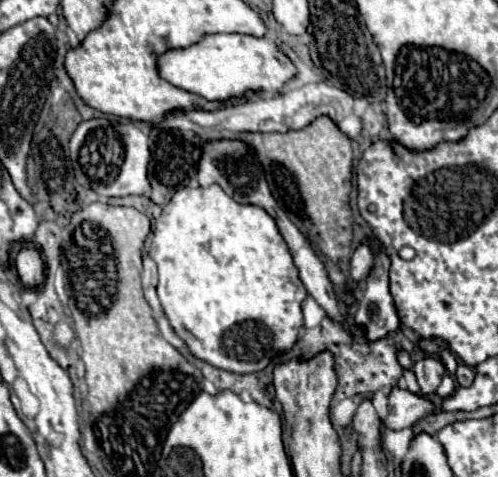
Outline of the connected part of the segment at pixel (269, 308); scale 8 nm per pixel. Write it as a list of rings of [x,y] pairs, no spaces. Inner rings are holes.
[[[184,184],[181,186],[171,202],[167,206],[163,206],[163,212],[161,216],[157,218],[155,222],[155,228],[153,228],[153,238],[151,238],[151,246],[149,246],[149,256],[157,262],[157,268],[159,268],[159,282],[157,282],[157,296],[161,300],[161,306],[163,306],[163,312],[165,316],[169,318],[169,324],[173,326],[175,334],[185,342],[187,350],[215,366],[215,368],[221,368],[221,370],[227,370],[227,372],[233,372],[233,374],[251,374],[251,372],[259,372],[259,368],[265,368],[269,362],[273,362],[279,352],[287,352],[291,350],[291,346],[295,344],[297,340],[297,334],[299,334],[299,328],[303,326],[303,312],[301,312],[301,302],[303,298],[307,296],[307,290],[303,288],[301,280],[299,280],[299,272],[293,264],[293,258],[291,258],[291,252],[287,250],[287,244],[285,240],[281,238],[277,226],[275,226],[275,220],[259,206],[243,206],[243,204],[237,204],[235,200],[231,200],[217,184],[209,186],[209,188],[197,187],[195,185]]]

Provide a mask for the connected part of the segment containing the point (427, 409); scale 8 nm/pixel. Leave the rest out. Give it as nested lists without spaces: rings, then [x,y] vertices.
[[[395,386],[389,394],[389,416],[385,418],[385,426],[391,430],[411,428],[423,416],[429,416],[433,412],[437,412],[437,408],[431,400]]]

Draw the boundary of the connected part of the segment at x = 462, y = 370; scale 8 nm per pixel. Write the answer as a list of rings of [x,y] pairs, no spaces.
[[[459,364],[457,372],[455,372],[455,378],[457,378],[459,386],[469,386],[473,382],[473,378],[475,378],[475,372],[467,364]]]

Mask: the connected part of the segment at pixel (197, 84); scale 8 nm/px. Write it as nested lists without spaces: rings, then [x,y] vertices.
[[[209,34],[185,50],[167,50],[159,56],[161,76],[207,100],[227,100],[247,90],[279,92],[297,76],[295,64],[273,38],[255,38],[247,34]]]

